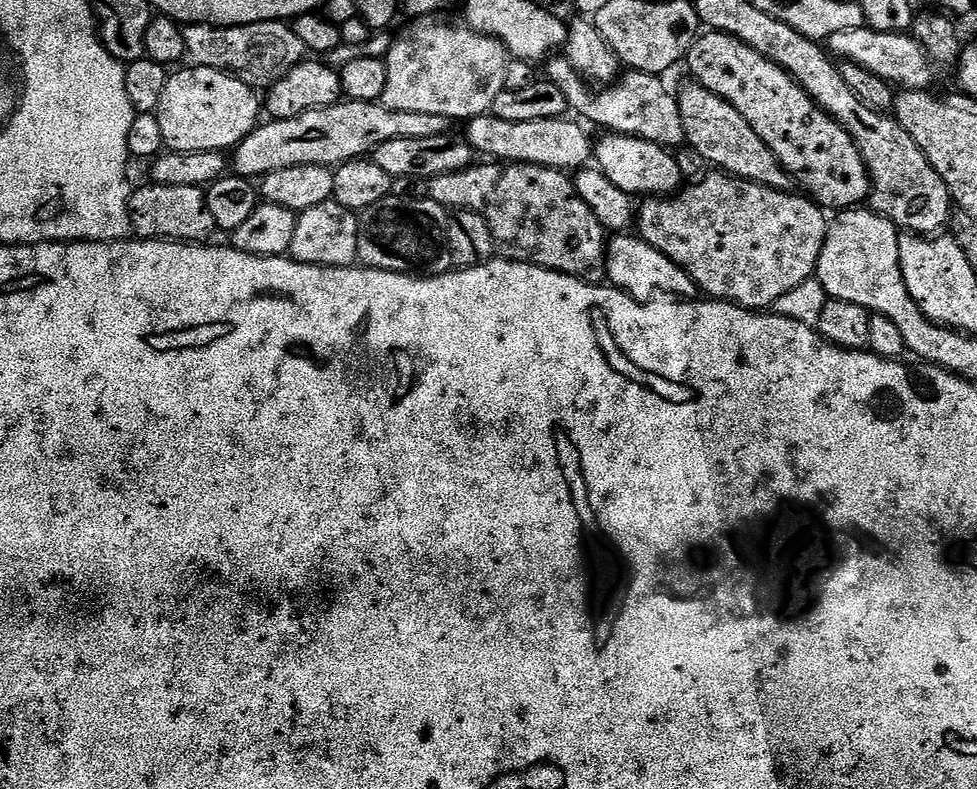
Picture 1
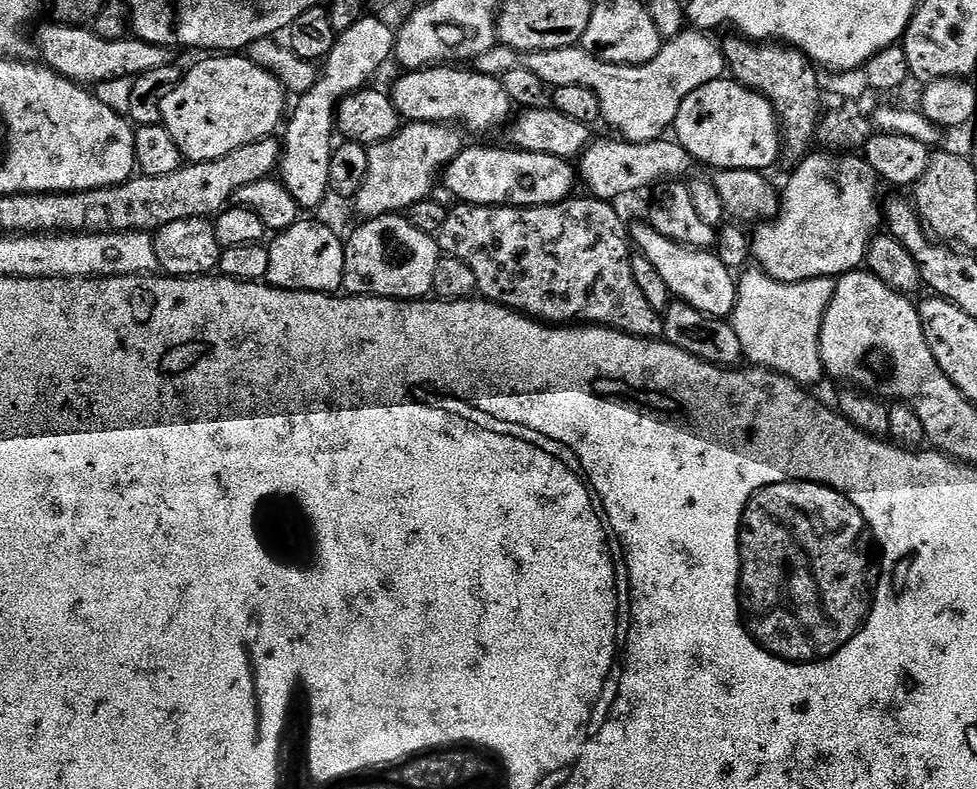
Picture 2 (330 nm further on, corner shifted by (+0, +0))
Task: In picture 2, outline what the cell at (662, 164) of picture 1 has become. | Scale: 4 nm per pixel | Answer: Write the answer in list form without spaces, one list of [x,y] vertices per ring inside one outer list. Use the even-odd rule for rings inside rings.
[[[648,222],[636,225],[633,223],[630,228],[630,240],[638,249],[639,255],[650,258],[654,270],[658,270],[662,282],[666,282],[675,299],[702,310],[708,316],[727,319],[732,314],[737,302],[738,280],[729,268],[722,266],[715,251],[687,248],[684,244],[666,238]]]

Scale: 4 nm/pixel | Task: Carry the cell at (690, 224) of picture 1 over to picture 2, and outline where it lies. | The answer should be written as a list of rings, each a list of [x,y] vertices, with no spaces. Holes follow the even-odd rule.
[[[816,150],[804,157],[795,165],[796,168],[792,172],[792,177],[788,180],[788,185],[782,188],[782,199],[780,202],[780,211],[776,213],[771,220],[765,220],[755,229],[754,235],[751,237],[752,254],[755,263],[764,269],[764,273],[770,278],[774,278],[778,282],[786,282],[787,284],[797,284],[803,280],[810,278],[822,278],[830,276],[839,278],[848,272],[855,272],[868,259],[868,247],[873,236],[877,235],[879,226],[882,224],[882,204],[876,201],[876,184],[878,185],[878,177],[875,170],[871,168],[860,154],[837,154],[832,151]]]

